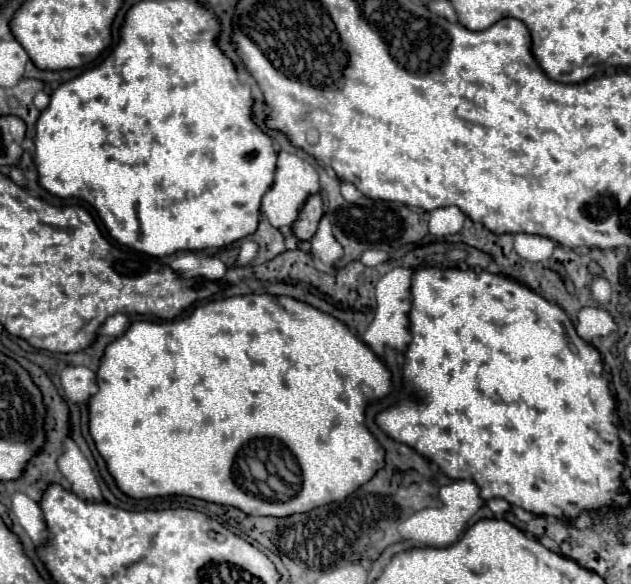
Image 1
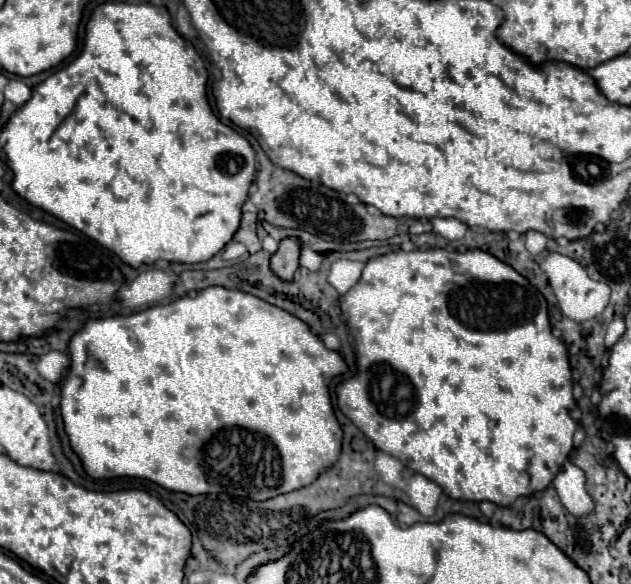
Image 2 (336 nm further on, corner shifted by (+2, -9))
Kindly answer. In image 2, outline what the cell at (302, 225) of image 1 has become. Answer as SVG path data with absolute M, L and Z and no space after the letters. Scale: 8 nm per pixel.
M286 238L286 240L282 240L278 252L270 258L270 268L272 268L272 272L274 272L280 280L284 280L284 282L292 280L294 274L296 274L296 270L300 268L300 266L298 266L298 256L300 256L300 244L298 244L298 240L296 240L296 238Z

